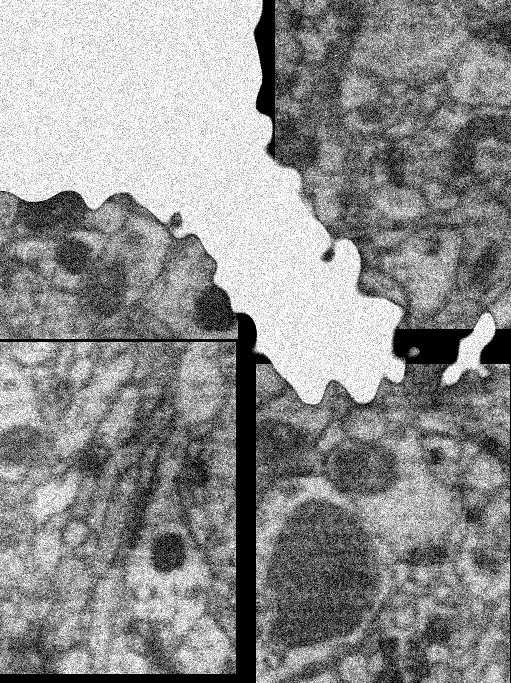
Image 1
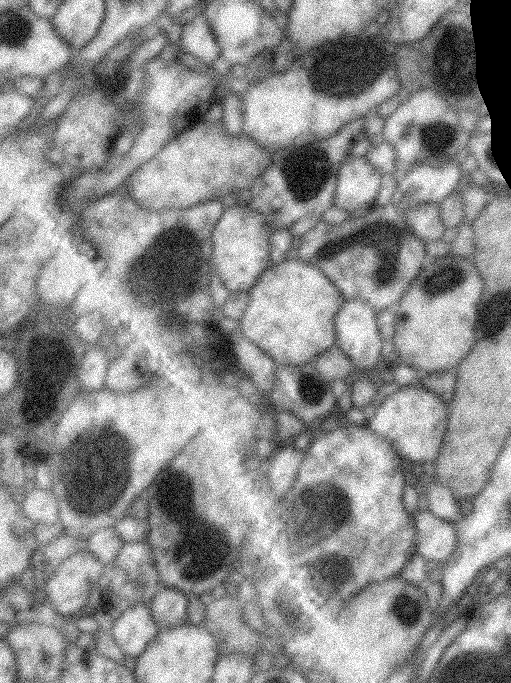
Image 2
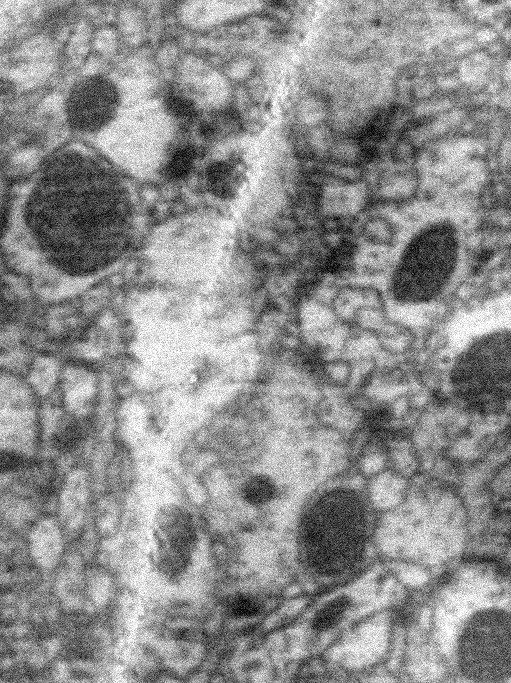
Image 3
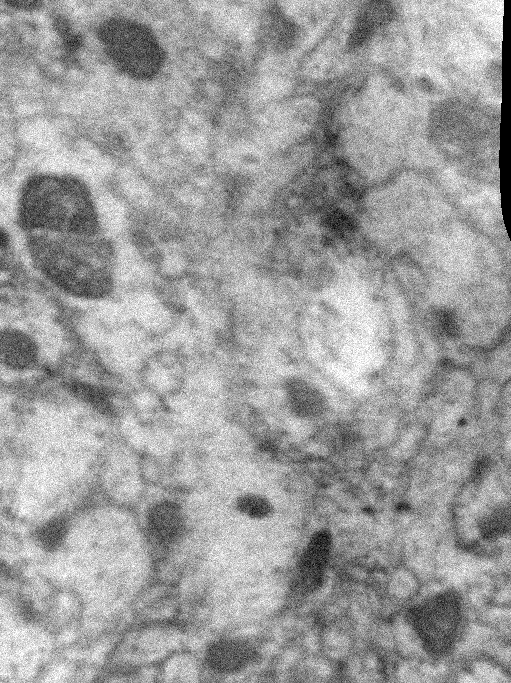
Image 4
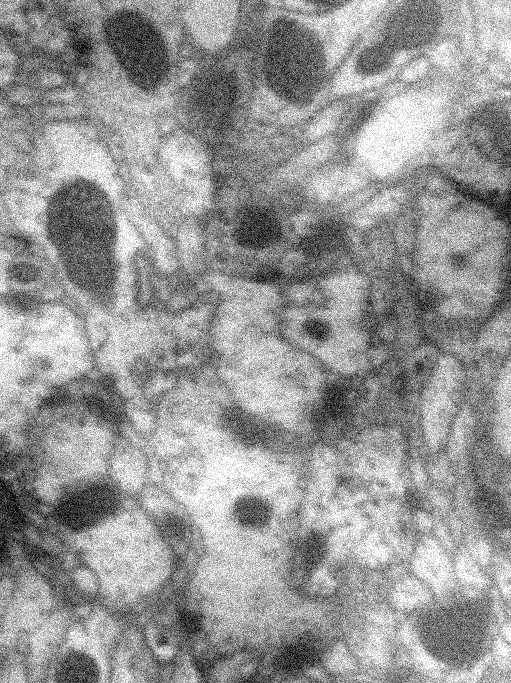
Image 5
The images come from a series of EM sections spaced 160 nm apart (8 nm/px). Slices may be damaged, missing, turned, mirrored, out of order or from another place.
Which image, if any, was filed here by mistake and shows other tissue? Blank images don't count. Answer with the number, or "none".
2

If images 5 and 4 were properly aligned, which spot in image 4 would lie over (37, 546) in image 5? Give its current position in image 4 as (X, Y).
(10, 570)

